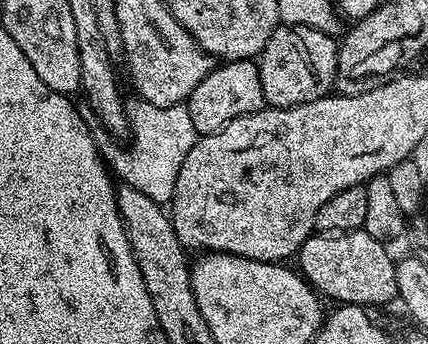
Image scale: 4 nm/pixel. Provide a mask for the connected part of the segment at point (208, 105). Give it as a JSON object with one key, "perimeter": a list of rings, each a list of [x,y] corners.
{"perimeter":[[[229,60],[213,68],[186,100],[190,118],[199,136],[222,130],[230,121],[265,110],[259,66],[253,60]]]}

